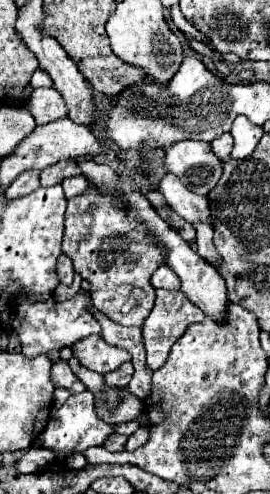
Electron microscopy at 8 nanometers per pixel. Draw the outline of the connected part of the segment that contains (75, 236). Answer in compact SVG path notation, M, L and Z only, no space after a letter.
M89 185L85 193L69 199L65 213L63 253L73 261L75 271L89 281L91 301L97 311L127 327L143 327L155 303L151 275L165 265L165 247L151 235L151 227L129 215L129 207L117 195L101 193Z

